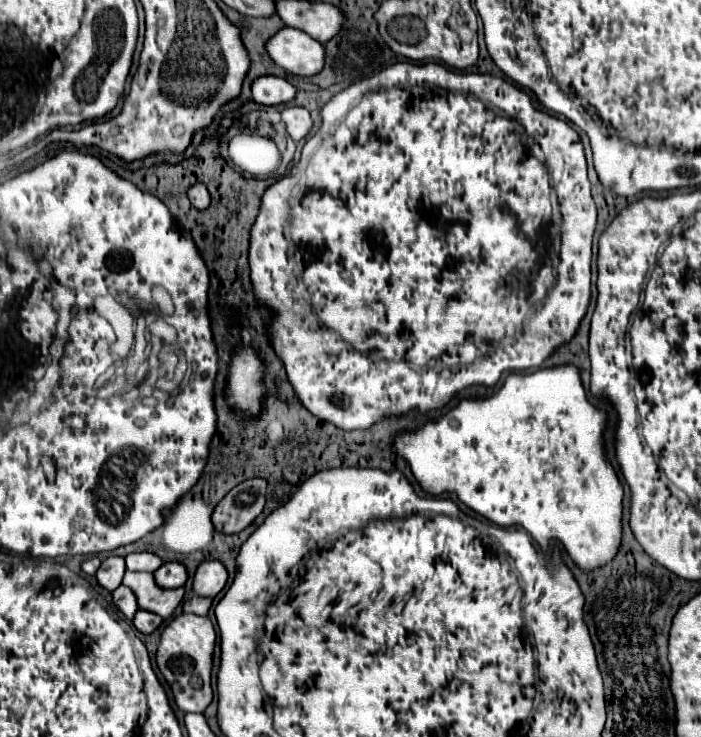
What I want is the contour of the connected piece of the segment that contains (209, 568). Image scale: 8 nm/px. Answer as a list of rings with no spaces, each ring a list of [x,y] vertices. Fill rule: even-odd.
[[[204,561],[198,565],[192,581],[192,591],[202,597],[216,597],[226,585],[228,573],[220,561]]]

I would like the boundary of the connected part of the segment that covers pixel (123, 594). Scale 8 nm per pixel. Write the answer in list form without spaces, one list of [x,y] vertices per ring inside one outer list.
[[[120,585],[118,589],[112,591],[112,601],[114,601],[114,605],[116,605],[124,615],[126,615],[126,619],[132,621],[134,611],[138,611],[138,605],[136,605],[136,601],[134,601],[132,591],[130,591],[128,587]]]

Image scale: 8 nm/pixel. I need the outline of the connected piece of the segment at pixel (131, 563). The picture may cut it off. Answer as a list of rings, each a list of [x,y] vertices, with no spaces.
[[[132,553],[126,557],[128,571],[156,571],[164,561],[154,553]]]

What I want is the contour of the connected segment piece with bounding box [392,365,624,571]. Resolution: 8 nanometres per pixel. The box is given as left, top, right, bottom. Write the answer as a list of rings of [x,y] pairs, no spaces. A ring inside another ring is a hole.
[[[564,365],[564,367],[554,367],[554,369],[540,369],[540,371],[534,371],[530,375],[508,375],[504,385],[496,393],[492,393],[490,397],[476,399],[476,401],[462,399],[452,411],[448,411],[436,423],[428,423],[414,433],[404,433],[404,437],[396,437],[392,443],[392,449],[396,449],[396,453],[400,453],[406,461],[410,461],[414,477],[428,493],[434,493],[434,495],[440,495],[444,491],[458,493],[458,499],[462,503],[466,503],[470,509],[484,515],[492,523],[496,523],[500,527],[522,525],[532,535],[532,539],[542,545],[542,549],[546,549],[550,545],[550,541],[556,539],[566,547],[566,551],[570,553],[570,557],[576,561],[578,567],[582,567],[584,571],[590,571],[590,569],[596,569],[596,567],[608,563],[612,559],[612,555],[616,555],[618,545],[620,545],[620,537],[622,537],[622,523],[620,521],[622,521],[624,489],[614,473],[614,467],[604,459],[604,449],[602,449],[604,425],[606,425],[606,413],[594,409],[594,405],[586,399],[578,369],[574,365]]]

